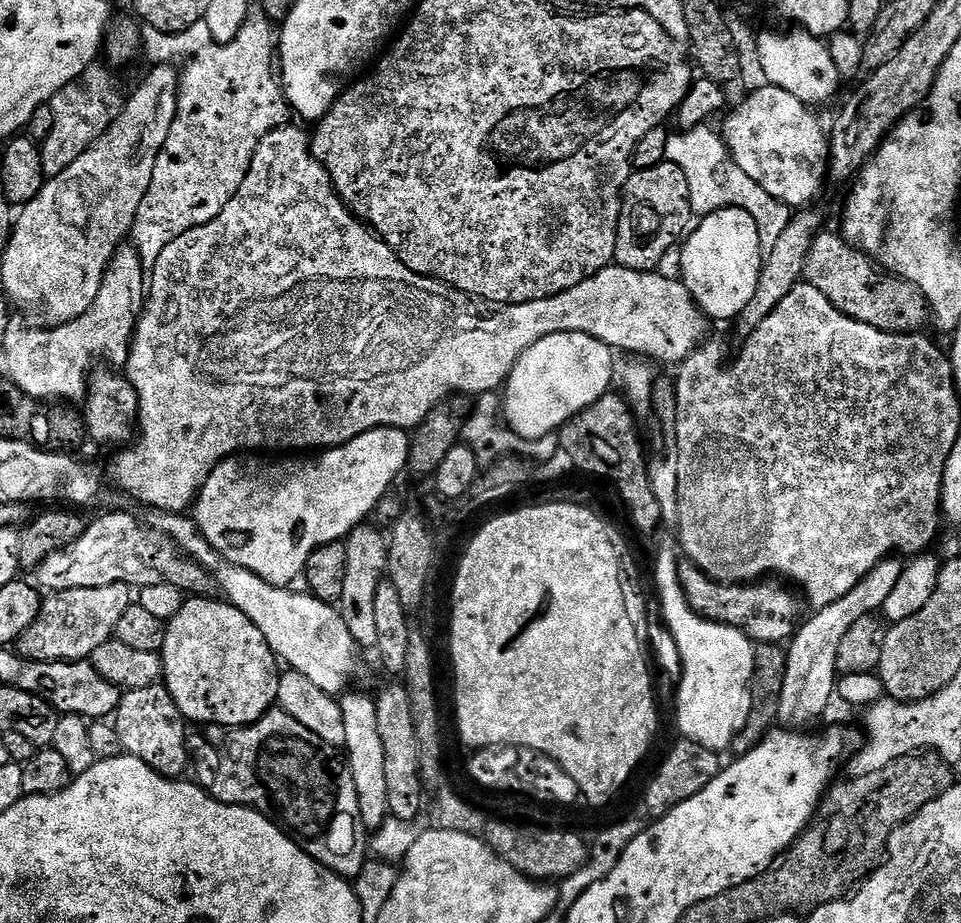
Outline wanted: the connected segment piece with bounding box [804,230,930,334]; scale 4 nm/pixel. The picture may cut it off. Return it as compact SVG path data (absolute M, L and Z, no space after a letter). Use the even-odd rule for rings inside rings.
M828 230L821 231L820 235L814 238L814 242L810 246L810 254L806 254L804 280L810 286L814 286L814 290L822 290L822 294L826 294L826 298L830 298L830 302L839 312L845 312L850 318L854 318L866 326L874 326L883 332L916 334L924 330L928 320L930 321L928 300L922 294L922 290L918 286L914 286L914 282L903 280L902 277L887 272L871 256L861 252L859 247L849 244L843 235L836 233L835 236Z

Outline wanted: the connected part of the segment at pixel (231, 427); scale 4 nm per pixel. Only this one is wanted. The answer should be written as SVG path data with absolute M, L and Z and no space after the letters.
M285 126L275 128L270 134L266 134L266 138L262 138L262 142L258 146L258 150L252 159L250 170L246 174L246 178L242 182L242 186L238 186L238 194L234 194L234 198L230 198L230 202L226 202L226 206L222 210L222 214L218 214L218 218L214 218L206 226L198 226L194 230L190 230L186 234L182 234L178 238L174 238L174 242L170 242L170 246L166 246L166 250L162 250L162 254L158 258L158 262L150 269L150 287L146 292L144 301L144 310L140 314L140 321L136 323L136 333L132 336L132 349L128 355L128 363L126 365L126 375L128 381L136 387L136 393L140 399L140 415L138 417L138 439L131 446L124 446L119 449L120 452L112 460L112 465L109 466L108 472L112 475L112 480L125 492L128 496L133 496L140 504L145 504L148 508L157 508L157 513L160 514L184 514L195 505L196 498L200 494L200 487L206 482L206 478L218 465L224 460L235 457L239 448L245 448L245 453L256 454L259 448L277 448L277 453L280 454L304 454L309 450L323 450L325 448L336 448L339 444L350 442L354 438L358 438L358 434L366 434L366 430L374 430L375 428L402 428L405 430L414 430L426 418L426 414L430 414L430 410L434 410L434 406L438 406L448 396L457 394L479 394L482 392L496 392L507 381L509 374L514 370L514 366L518 362L518 358L522 358L522 354L530 346L534 346L534 342L538 342L542 338L546 338L550 334L562 334L563 332L581 332L582 334L590 334L590 338L598 338L598 342L602 342L608 348L624 352L638 352L639 357L651 358L656 360L665 360L673 366L679 365L692 352L696 351L701 344L705 343L708 332L708 324L710 325L709 317L705 316L704 312L698 305L696 299L690 294L690 290L684 285L683 279L675 278L671 280L668 276L660 276L659 271L654 272L639 272L638 270L626 270L619 266L609 266L598 270L598 274L594 274L590 278L586 278L582 282L578 282L578 286L574 286L570 290L566 290L562 294L554 294L550 298L542 298L534 302L526 302L525 304L489 304L487 300L481 300L477 297L468 295L467 292L460 292L456 288L449 288L446 284L441 284L439 280L432 279L431 276L423 276L414 270L410 270L405 264L399 260L394 254L394 250L381 240L364 221L359 220L355 214L349 209L347 204L341 200L335 188L332 187L332 180L328 176L326 169L312 156L312 141L309 133L303 132L300 128L292 128L293 126Z

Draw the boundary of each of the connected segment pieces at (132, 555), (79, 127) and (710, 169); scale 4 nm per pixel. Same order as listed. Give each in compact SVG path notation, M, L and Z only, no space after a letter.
M112 512L96 521L93 519L78 542L70 542L70 546L44 557L35 565L35 572L35 583L49 593L115 584L128 584L133 590L169 584L178 586L185 594L208 594L214 588L207 568L181 554L177 545L159 531L143 528L126 512Z
M97 62L77 80L58 90L56 97L50 101L50 107L54 110L54 130L50 130L50 138L40 144L45 177L62 174L62 170L74 163L95 140L102 138L114 118L118 118L124 109L126 96L120 93L115 75L117 73L111 67Z
M698 124L692 126L696 128L689 127L680 131L680 134L671 133L667 140L666 162L677 165L686 174L687 186L690 187L691 208L695 215L705 216L725 207L746 210L758 225L760 248L767 255L774 250L779 235L792 221L793 211L787 204L778 202L776 198L767 194L758 182L747 177L746 172L729 154L723 137L708 126Z

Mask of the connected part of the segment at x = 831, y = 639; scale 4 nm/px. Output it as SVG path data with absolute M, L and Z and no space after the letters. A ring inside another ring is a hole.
M889 558L874 566L874 570L870 570L870 574L866 574L866 578L862 578L862 582L858 582L858 586L854 586L846 598L838 598L838 602L830 606L815 609L811 613L813 616L809 620L807 617L797 628L796 635L786 648L786 674L777 714L777 721L781 725L792 730L807 729L807 724L814 723L827 710L828 703L834 700L838 679L838 646L854 622L883 609L886 598L890 598L894 586L898 586L898 578L902 578L905 561L896 559L900 558Z

